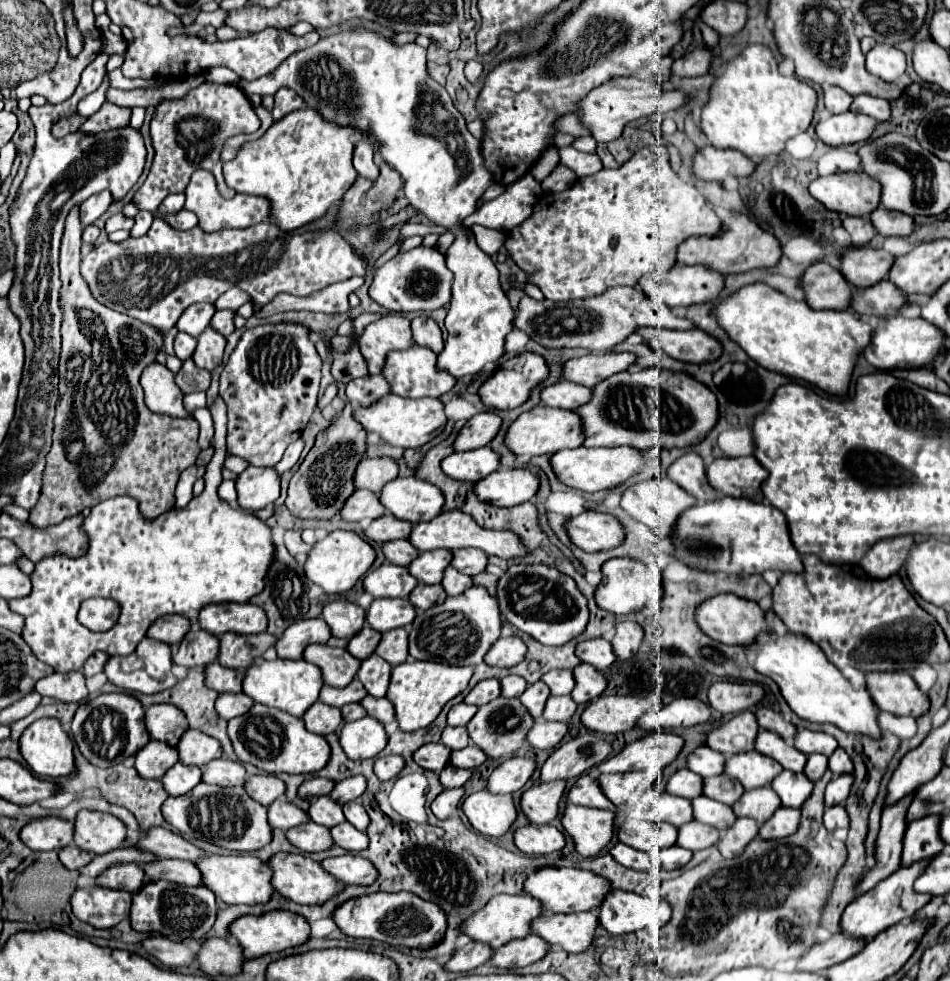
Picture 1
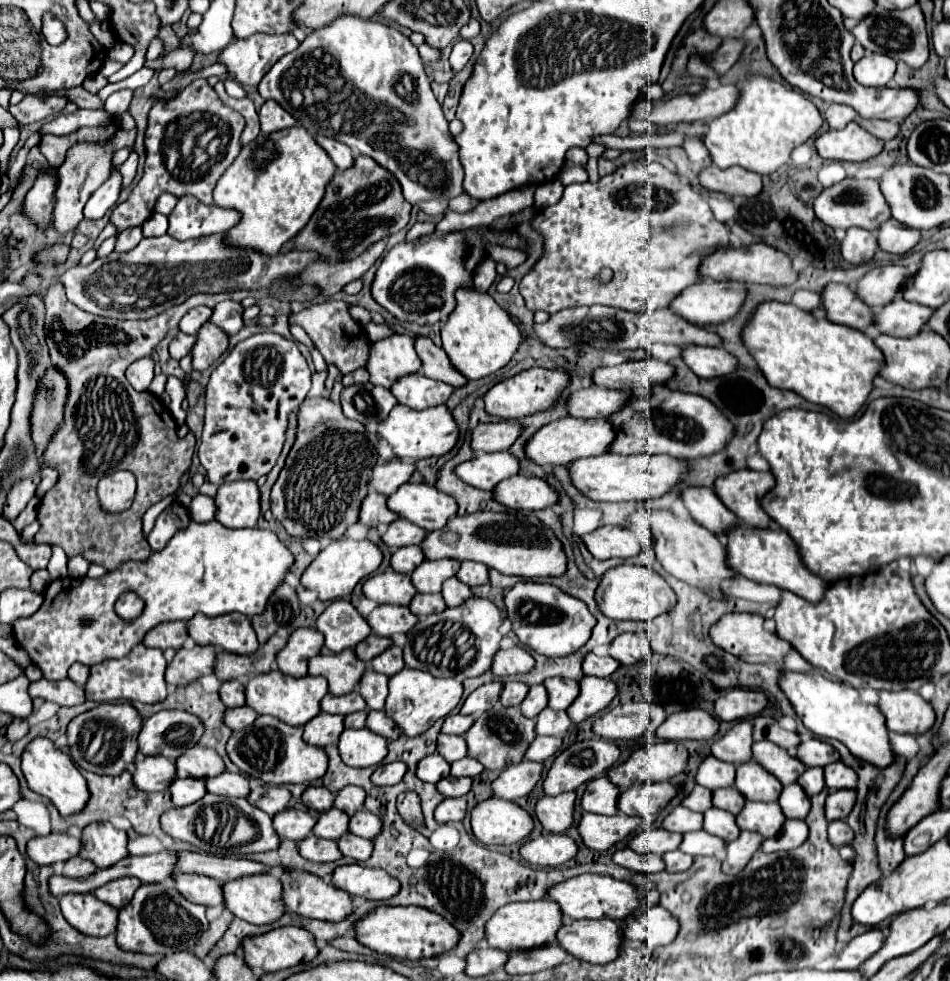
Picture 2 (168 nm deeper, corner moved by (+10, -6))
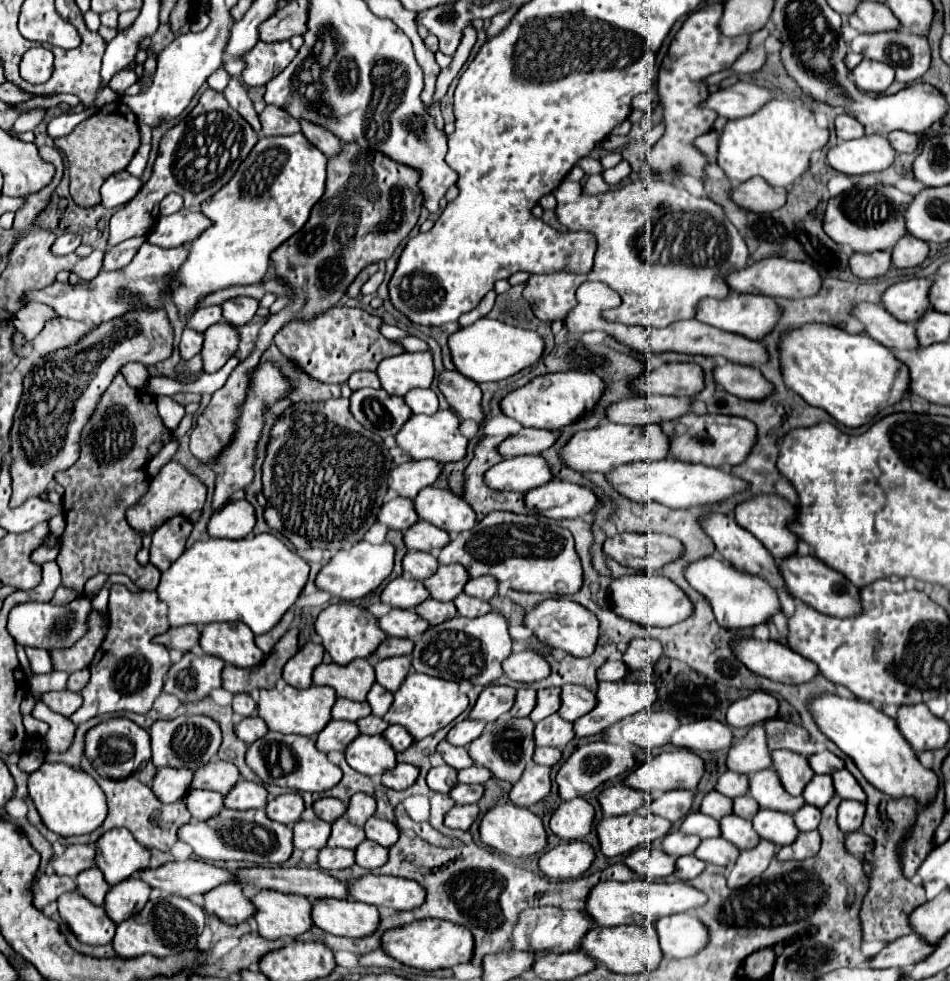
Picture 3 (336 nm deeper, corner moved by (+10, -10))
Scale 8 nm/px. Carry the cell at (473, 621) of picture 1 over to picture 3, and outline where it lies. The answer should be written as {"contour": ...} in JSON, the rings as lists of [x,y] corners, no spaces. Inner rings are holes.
{"contour":[[[489,612],[477,618],[455,616],[453,620],[445,620],[437,626],[429,626],[427,632],[415,642],[411,652],[413,670],[429,676],[437,676],[443,680],[461,682],[467,680],[471,684],[487,686],[499,676],[503,676],[501,662],[511,654],[511,636],[507,632],[505,616],[497,612]]]}

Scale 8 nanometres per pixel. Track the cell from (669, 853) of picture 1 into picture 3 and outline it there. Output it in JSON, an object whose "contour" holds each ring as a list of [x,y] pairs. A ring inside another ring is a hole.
{"contour":[[[691,854],[689,856],[681,856],[675,862],[673,876],[679,878],[679,880],[693,880],[695,876],[699,876],[703,872],[703,868],[705,868],[703,860],[699,860],[699,858],[691,856]]]}

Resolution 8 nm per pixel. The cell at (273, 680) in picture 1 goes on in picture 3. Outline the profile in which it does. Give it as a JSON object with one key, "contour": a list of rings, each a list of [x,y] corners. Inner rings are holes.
{"contour":[[[285,686],[283,690],[277,688],[263,688],[261,698],[257,702],[257,716],[265,720],[269,730],[277,730],[283,734],[299,734],[299,736],[313,736],[325,728],[331,720],[331,708],[337,696],[331,686],[309,686],[309,688],[293,688]]]}

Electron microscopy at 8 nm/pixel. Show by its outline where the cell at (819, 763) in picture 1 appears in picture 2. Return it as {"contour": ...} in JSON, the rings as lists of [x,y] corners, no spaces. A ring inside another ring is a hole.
{"contour":[[[807,768],[803,772],[803,776],[799,778],[799,786],[803,788],[803,792],[807,792],[807,796],[815,796],[823,790],[825,780],[823,780],[823,768]]]}

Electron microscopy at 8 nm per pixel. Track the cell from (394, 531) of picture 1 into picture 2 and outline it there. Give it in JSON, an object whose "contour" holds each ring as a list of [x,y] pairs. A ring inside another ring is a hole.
{"contour":[[[399,518],[389,524],[389,530],[383,534],[383,542],[389,548],[401,548],[409,544],[421,544],[425,536],[427,532],[423,532],[423,528],[419,528],[417,524],[411,524],[409,520]]]}

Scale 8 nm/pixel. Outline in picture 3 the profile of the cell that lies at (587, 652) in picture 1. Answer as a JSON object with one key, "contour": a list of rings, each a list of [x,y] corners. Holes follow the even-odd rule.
{"contour":[[[605,662],[599,670],[597,670],[597,680],[623,680],[623,676],[627,674],[627,666],[623,662]]]}

